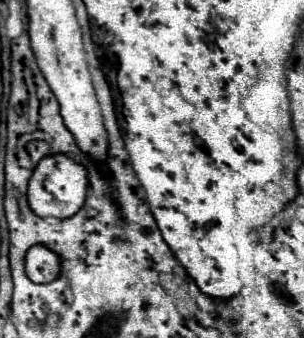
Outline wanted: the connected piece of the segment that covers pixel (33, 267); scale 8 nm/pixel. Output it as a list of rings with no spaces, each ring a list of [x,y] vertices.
[[[42,245],[30,247],[26,253],[26,275],[34,283],[50,283],[58,277],[58,255],[54,255],[50,249]]]

